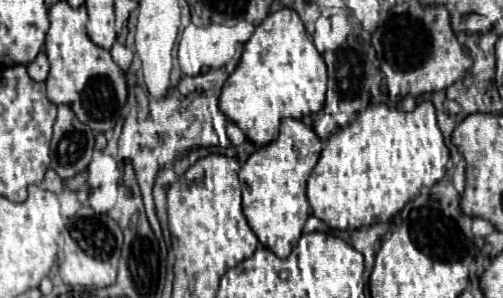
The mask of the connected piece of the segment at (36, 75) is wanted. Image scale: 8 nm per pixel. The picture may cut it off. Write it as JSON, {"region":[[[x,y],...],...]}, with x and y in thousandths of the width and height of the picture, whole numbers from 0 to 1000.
{"region":[[[72,188],[72,201],[60,208],[52,228],[56,228],[60,262],[72,275],[87,275],[95,262],[95,242],[99,242],[99,215],[95,215],[91,188]]]}

